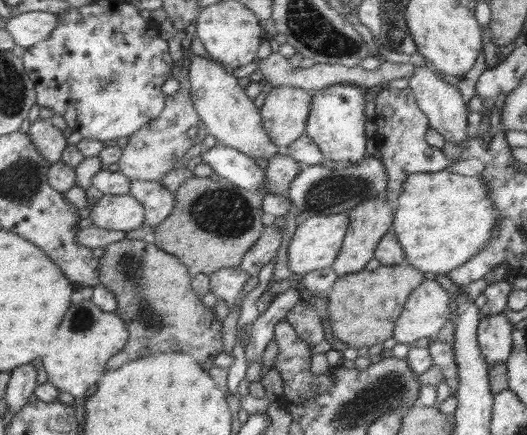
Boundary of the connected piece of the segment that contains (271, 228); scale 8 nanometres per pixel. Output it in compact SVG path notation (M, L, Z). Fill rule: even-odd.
M273 223L265 226L260 239L245 252L244 259L239 265L240 268L250 276L257 276L261 267L276 257L281 241L282 233Z

